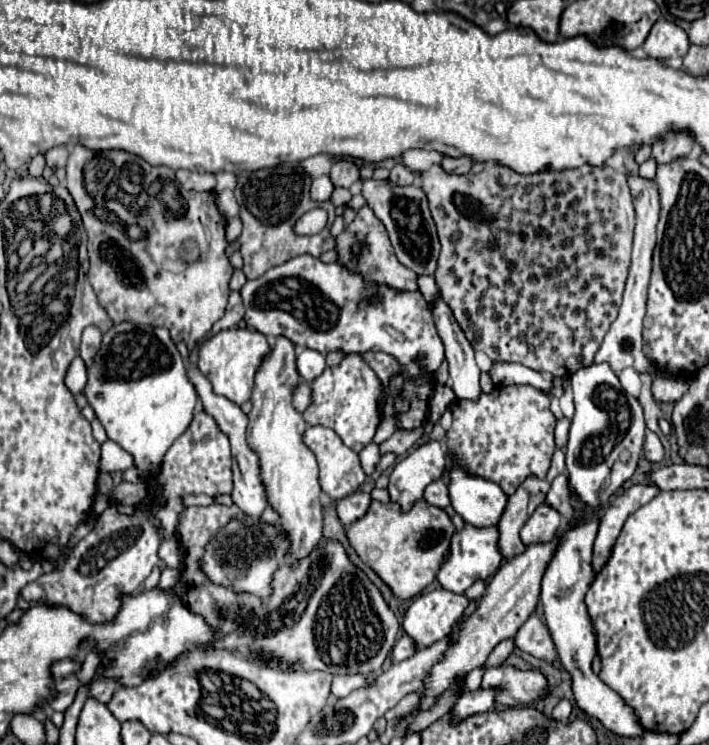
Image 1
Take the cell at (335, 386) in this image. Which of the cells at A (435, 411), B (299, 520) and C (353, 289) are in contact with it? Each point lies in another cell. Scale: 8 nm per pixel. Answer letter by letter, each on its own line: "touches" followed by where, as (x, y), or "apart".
A: apart
B: touches (304, 419)
C: touches (353, 352)

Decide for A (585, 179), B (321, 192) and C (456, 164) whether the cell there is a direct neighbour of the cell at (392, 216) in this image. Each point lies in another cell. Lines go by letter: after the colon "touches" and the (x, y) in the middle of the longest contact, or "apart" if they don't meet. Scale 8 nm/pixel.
A: touches (434, 223)
B: apart
C: apart

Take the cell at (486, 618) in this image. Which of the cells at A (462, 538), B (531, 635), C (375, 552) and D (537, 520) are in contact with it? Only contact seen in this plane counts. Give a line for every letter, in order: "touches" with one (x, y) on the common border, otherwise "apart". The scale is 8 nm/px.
A: touches (494, 573)
B: touches (523, 623)
C: apart
D: touches (541, 542)

